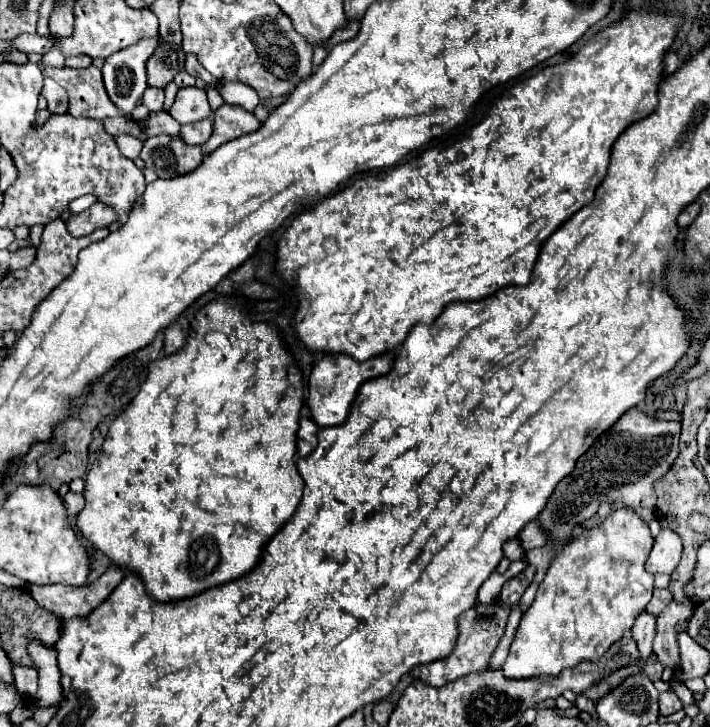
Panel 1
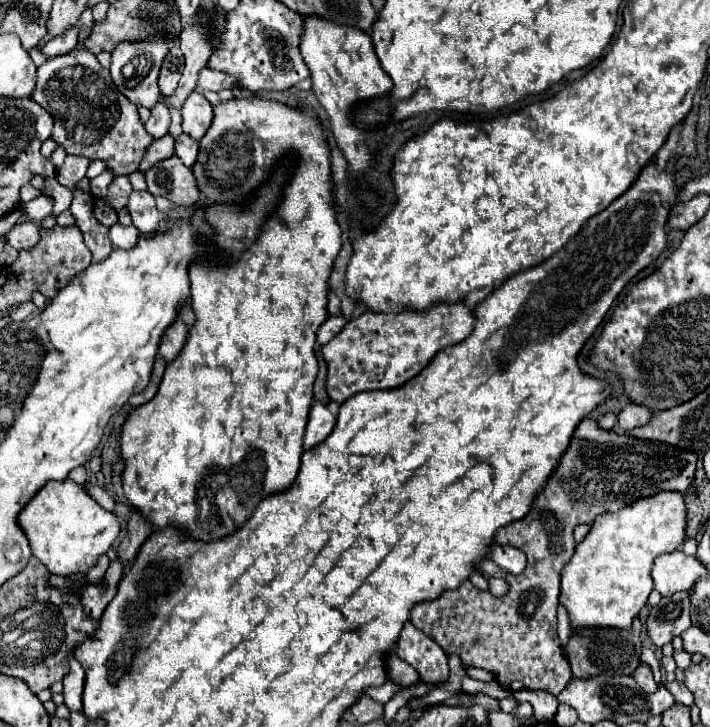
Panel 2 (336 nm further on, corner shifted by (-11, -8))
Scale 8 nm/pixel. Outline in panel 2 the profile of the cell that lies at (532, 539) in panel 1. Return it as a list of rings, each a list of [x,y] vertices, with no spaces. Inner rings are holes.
[[[493,545],[487,551],[487,557],[505,573],[513,573],[519,575],[519,571],[523,571],[523,563],[527,563],[527,557],[523,555],[523,551],[515,549],[515,547],[501,547],[501,545]]]

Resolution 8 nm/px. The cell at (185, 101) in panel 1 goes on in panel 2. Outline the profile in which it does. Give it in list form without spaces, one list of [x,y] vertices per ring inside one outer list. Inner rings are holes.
[[[193,91],[187,97],[181,113],[183,113],[183,133],[199,141],[205,135],[205,131],[211,127],[211,121],[213,121],[211,103],[199,91]]]

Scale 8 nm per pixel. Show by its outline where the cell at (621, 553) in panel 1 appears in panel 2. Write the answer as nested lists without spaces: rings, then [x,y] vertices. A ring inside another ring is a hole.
[[[661,491],[657,495],[649,495],[645,499],[637,499],[633,501],[631,505],[615,511],[615,513],[603,513],[599,515],[587,537],[577,543],[575,547],[575,555],[571,557],[571,561],[563,567],[561,571],[561,595],[559,595],[559,601],[565,605],[567,613],[569,613],[569,619],[571,619],[571,627],[631,627],[631,621],[637,617],[637,613],[641,611],[641,607],[647,605],[647,597],[649,593],[653,591],[653,583],[651,583],[651,563],[655,561],[657,555],[661,553],[669,553],[669,551],[675,551],[681,547],[681,543],[685,541],[685,531],[687,531],[687,509],[685,509],[685,501],[683,501],[683,495],[681,493],[675,493],[675,491]]]

